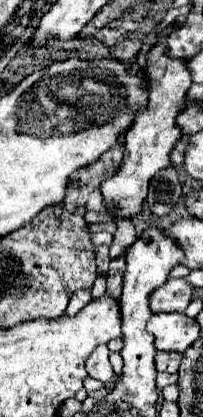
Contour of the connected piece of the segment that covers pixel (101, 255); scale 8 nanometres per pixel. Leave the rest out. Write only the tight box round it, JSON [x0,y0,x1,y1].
[96,245,110,274]

